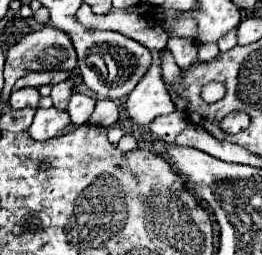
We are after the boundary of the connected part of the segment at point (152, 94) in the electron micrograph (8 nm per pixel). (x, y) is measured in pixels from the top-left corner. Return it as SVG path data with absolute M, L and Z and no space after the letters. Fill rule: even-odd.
M156 50L150 52L152 65L150 65L146 77L140 79L140 83L134 87L134 91L128 95L128 101L126 101L130 119L140 125L148 125L154 117L174 111L174 103L162 81L160 53Z

